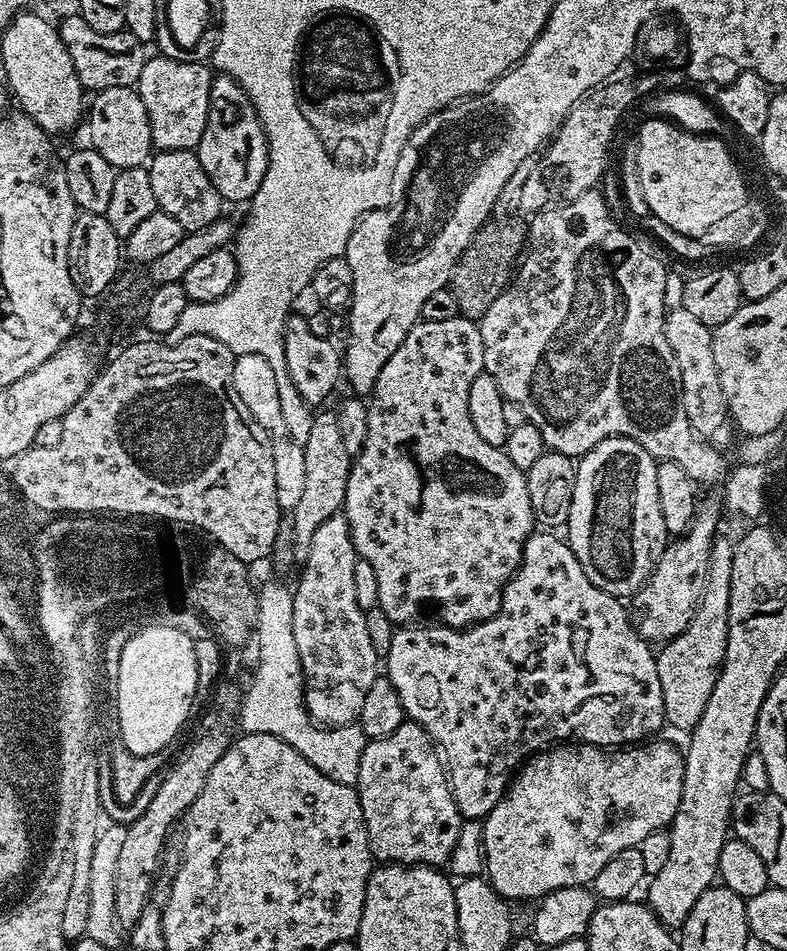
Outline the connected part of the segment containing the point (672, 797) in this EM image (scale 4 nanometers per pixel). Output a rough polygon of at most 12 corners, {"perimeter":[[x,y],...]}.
{"perimeter":[[560,742],[483,819],[508,902],[667,829],[684,757]]}

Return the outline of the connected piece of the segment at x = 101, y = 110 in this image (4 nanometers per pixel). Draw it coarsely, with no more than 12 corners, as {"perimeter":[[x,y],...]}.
{"perimeter":[[135,87],[95,93],[91,147],[113,168],[143,168],[154,152]]}

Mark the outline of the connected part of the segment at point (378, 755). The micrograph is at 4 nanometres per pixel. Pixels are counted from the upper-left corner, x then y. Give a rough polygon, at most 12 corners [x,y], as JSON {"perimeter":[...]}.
{"perimeter":[[422,725],[364,745],[377,861],[449,863],[462,817]]}

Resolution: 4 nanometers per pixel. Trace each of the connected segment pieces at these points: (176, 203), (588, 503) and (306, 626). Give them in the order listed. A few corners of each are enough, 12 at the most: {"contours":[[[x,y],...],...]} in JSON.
{"contours":[[[157,151],[147,165],[157,209],[197,232],[221,217],[195,151]],[[579,457],[566,539],[586,578],[640,591],[670,543],[657,463]],[[343,514],[314,530],[292,592],[304,708],[359,721],[382,668]]]}

